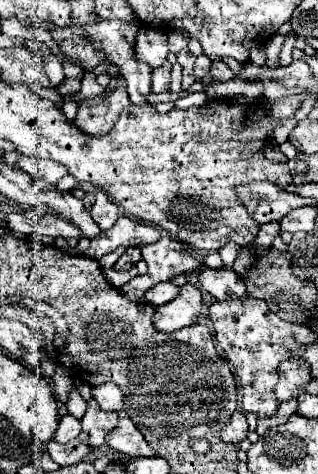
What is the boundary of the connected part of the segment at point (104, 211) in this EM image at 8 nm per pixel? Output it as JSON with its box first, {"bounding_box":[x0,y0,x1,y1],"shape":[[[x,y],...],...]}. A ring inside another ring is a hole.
{"bounding_box":[90,192,118,230],"shape":[[[96,192],[96,200],[94,200],[94,206],[90,208],[90,216],[100,226],[100,230],[108,230],[118,218],[118,206],[112,206],[112,202],[104,198],[104,194]]]}

